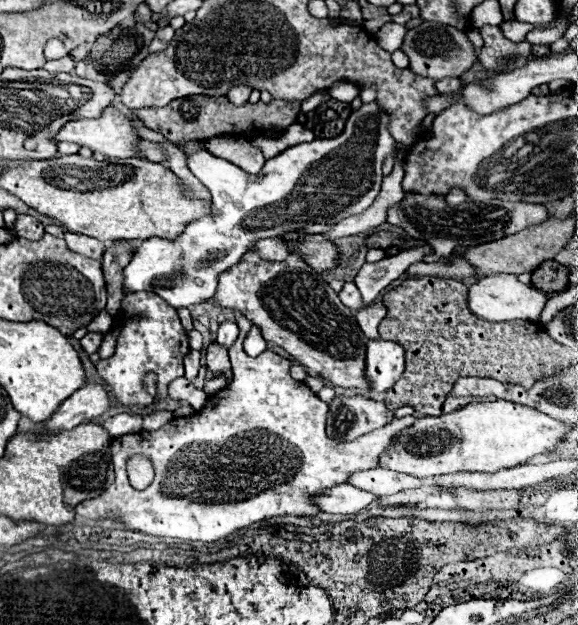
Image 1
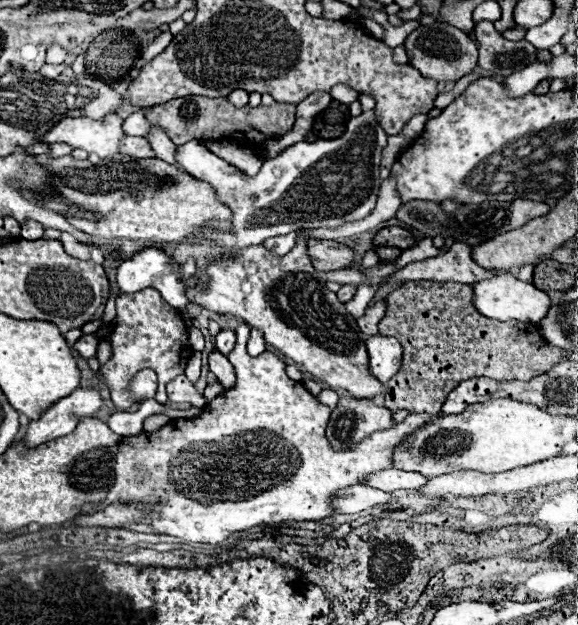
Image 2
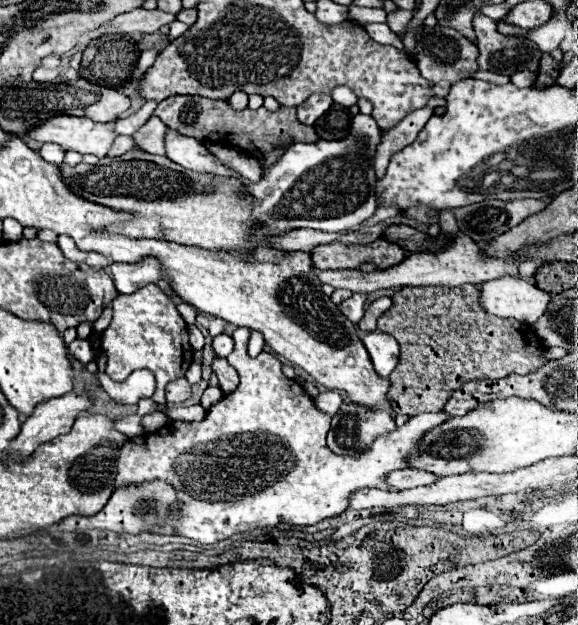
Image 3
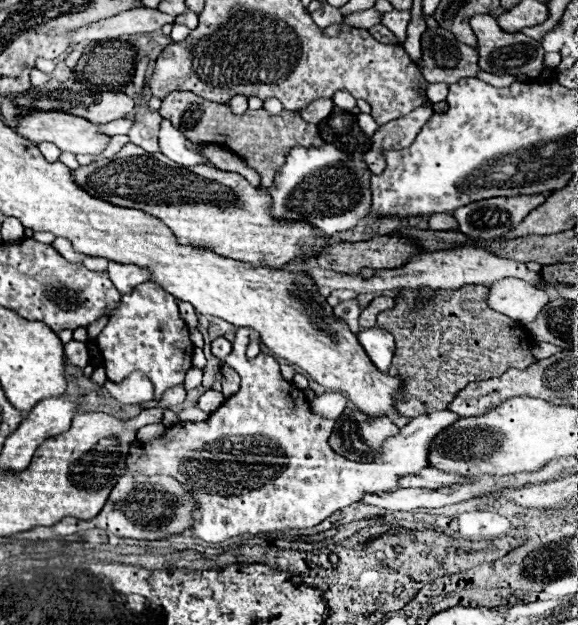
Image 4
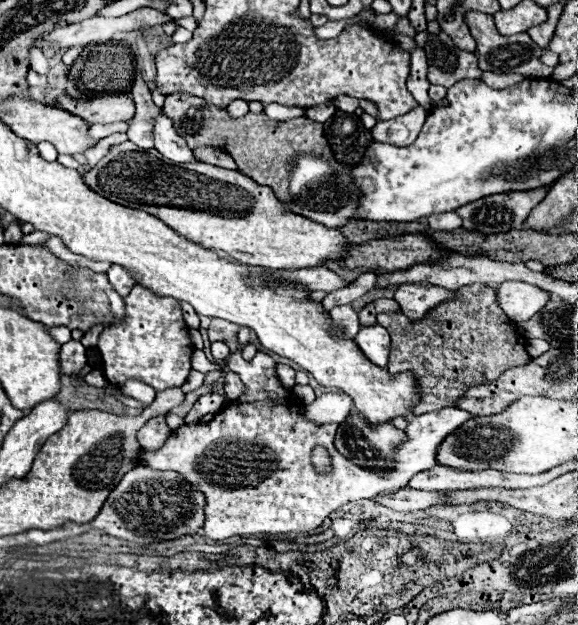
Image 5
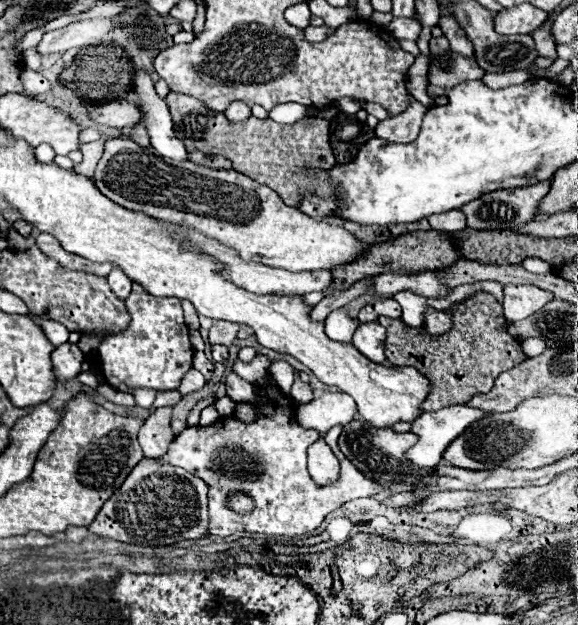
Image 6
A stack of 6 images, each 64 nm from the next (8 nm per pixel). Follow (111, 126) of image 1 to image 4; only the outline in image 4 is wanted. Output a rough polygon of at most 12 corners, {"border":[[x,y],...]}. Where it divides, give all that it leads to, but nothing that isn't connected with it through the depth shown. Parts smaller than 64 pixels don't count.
{"border":[[58,110],[16,118],[20,136],[62,152],[100,154],[108,136]]}

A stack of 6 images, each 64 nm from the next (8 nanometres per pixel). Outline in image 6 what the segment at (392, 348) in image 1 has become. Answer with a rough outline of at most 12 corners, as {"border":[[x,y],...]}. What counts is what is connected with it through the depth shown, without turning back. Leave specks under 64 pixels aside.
{"border":[[360,324],[352,344],[372,362],[382,364],[386,328]]}

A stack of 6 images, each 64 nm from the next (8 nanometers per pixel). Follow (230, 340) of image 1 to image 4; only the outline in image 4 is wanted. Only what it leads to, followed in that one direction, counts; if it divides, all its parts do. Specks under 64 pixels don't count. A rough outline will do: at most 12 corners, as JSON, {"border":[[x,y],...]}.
{"border":[[226,338],[212,340],[212,354],[226,358],[232,344]]}

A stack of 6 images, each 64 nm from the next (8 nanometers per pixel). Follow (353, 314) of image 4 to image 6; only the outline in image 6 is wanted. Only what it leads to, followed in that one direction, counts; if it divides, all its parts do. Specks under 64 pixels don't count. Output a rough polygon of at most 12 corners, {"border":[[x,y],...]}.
{"border":[[334,310],[324,320],[326,334],[350,342],[358,326],[346,312]]}

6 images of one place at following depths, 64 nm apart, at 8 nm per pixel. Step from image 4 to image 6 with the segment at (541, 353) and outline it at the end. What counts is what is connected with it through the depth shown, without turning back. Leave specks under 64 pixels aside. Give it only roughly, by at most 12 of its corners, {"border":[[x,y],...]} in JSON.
{"border":[[540,338],[520,342],[528,358],[542,354],[546,344]]}

